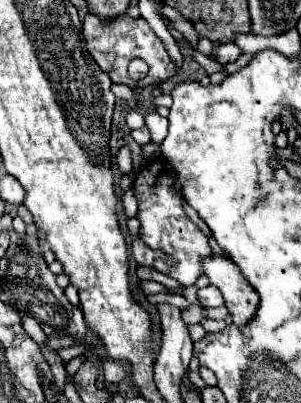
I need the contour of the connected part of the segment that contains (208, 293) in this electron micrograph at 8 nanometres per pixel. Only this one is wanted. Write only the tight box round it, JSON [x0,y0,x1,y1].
[198,287,224,307]

